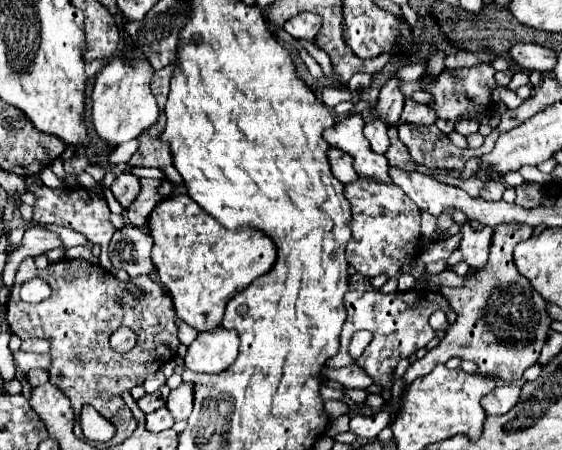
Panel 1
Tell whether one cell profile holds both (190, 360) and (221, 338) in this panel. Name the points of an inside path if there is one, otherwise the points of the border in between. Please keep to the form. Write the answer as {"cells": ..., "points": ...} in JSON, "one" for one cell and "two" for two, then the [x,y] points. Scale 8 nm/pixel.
{"cells":"one","points":[[208,358]]}

